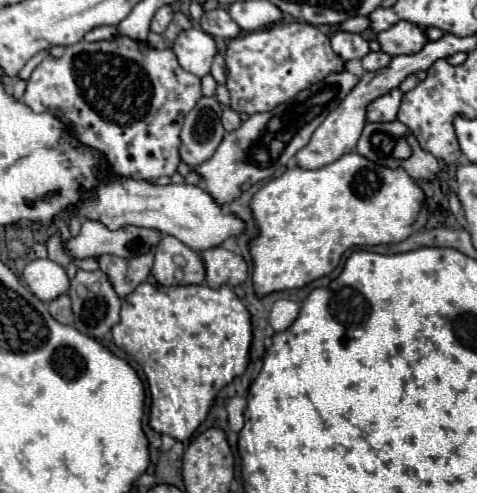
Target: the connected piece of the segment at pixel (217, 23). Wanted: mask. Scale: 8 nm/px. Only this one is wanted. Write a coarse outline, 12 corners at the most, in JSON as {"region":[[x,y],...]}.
{"region":[[224,9],[206,11],[200,27],[212,37],[232,39],[240,27]]}

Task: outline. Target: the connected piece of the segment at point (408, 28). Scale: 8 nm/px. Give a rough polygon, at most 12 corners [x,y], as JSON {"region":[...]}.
{"region":[[398,21],[378,33],[384,53],[398,57],[422,51],[424,27]]}

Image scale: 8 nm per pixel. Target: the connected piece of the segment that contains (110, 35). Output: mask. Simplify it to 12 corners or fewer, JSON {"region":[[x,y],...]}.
{"region":[[96,27],[86,33],[86,41],[108,41],[118,33],[116,27]]}

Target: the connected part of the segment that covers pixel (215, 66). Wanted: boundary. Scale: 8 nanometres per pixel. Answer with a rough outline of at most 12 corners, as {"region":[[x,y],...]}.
{"region":[[214,55],[210,75],[224,83],[224,57]]}

